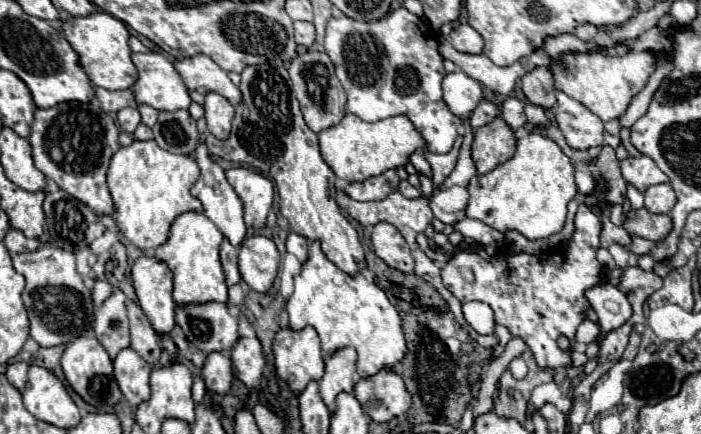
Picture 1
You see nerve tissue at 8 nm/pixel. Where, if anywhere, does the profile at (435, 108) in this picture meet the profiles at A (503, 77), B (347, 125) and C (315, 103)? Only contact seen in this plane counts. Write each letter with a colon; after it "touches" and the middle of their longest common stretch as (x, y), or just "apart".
A: touches (438, 49)
B: touches (393, 116)
C: touches (337, 77)

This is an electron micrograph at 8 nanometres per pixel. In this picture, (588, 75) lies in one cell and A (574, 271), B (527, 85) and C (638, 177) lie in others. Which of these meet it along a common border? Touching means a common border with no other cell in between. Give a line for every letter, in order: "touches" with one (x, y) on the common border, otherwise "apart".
A: apart
B: touches (553, 78)
C: apart

